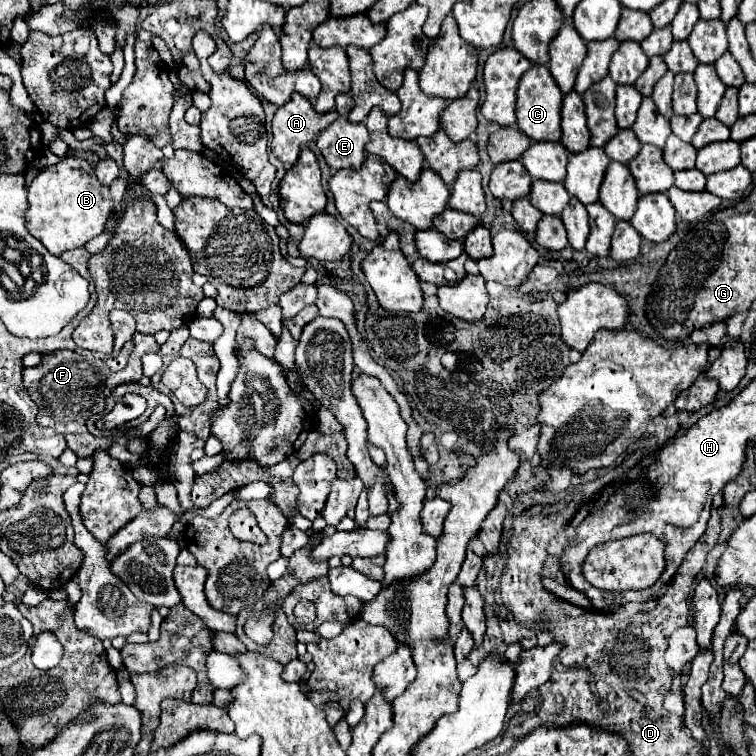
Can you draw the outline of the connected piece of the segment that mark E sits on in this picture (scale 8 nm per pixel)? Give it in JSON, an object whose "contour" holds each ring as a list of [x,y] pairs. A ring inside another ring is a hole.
{"contour":[[[351,93],[337,95],[335,103],[339,117],[317,137],[317,147],[331,169],[359,169],[365,161],[365,143],[369,141],[367,127],[347,121],[353,109]]]}

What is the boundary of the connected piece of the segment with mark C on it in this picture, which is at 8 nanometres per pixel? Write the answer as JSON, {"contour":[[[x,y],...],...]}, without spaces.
{"contour":[[[533,65],[517,87],[517,127],[531,141],[559,141],[561,139],[561,101],[563,93],[557,89],[547,65]]]}

